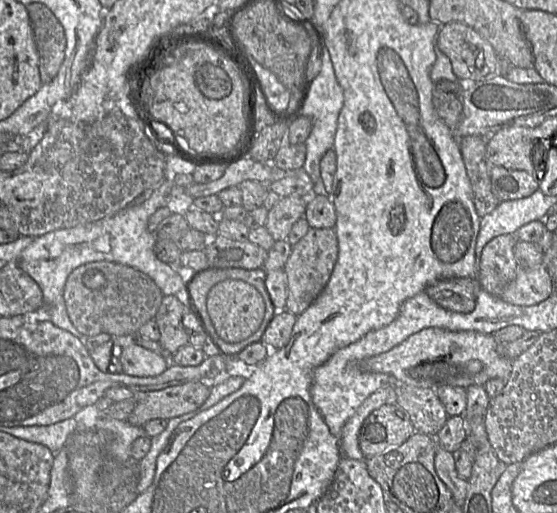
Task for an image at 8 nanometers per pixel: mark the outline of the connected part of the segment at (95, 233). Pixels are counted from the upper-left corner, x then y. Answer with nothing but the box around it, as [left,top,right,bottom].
[18,170,185,343]

